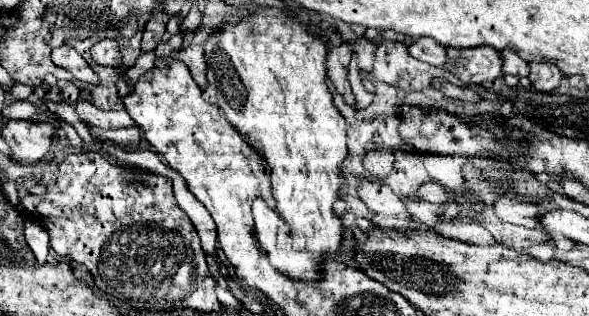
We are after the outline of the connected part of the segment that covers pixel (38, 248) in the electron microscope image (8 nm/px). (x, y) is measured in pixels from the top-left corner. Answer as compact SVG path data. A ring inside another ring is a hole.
M26 217L26 229L24 229L24 233L26 233L26 243L30 245L30 249L32 249L34 257L36 257L36 263L44 265L46 257L48 257L48 251L50 251L48 231L40 223L36 223L36 221L32 221L32 219Z

